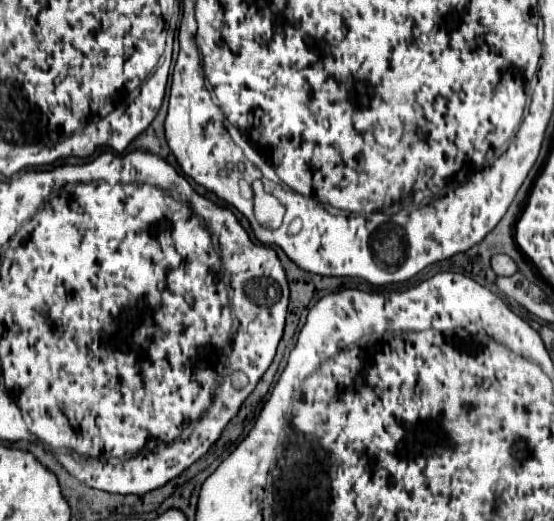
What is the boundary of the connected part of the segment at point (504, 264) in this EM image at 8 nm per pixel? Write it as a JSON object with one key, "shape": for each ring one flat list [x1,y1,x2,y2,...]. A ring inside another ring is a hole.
{"shape":[[495,254,491,258,491,268,495,270,497,276,511,276,511,274,517,272,515,262,509,256,505,256,505,254]]}

